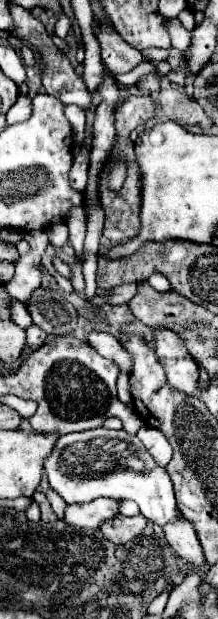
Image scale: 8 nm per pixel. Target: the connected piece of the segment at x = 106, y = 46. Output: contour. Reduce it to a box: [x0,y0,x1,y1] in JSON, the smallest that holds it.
[93,17,143,73]

